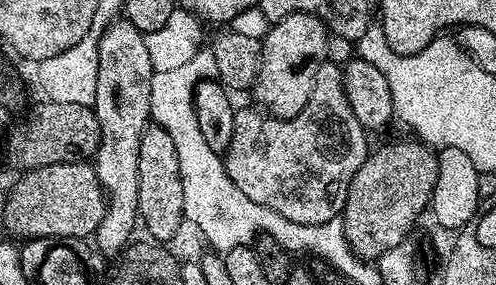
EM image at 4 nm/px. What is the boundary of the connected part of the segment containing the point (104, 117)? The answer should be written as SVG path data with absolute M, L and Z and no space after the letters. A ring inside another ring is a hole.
M117 18L108 25L108 29L100 36L98 56L94 107L100 123L100 149L94 157L94 167L104 187L108 209L94 234L94 244L96 240L97 246L106 255L119 257L129 247L133 239L132 231L138 228L140 218L138 148L152 115L150 82L154 69L150 62L150 50L146 50L145 33L139 32L126 18Z

